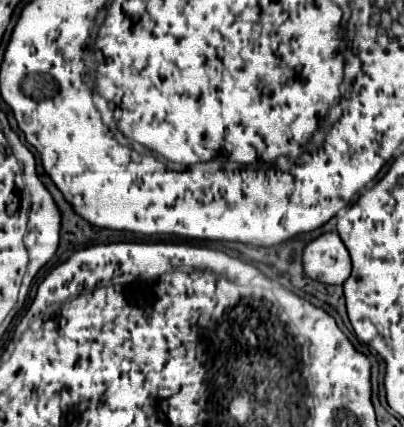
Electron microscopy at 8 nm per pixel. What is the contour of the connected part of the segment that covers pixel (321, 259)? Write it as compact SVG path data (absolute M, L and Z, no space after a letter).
M326 232L304 248L304 272L312 280L342 286L350 268L350 254L338 232Z

